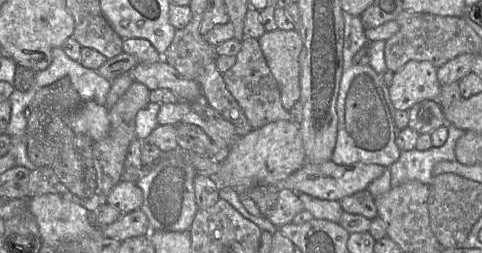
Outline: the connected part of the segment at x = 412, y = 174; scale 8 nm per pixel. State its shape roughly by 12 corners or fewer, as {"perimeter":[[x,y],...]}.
{"perimeter":[[448,125],[444,145],[401,151],[392,164],[392,188],[408,181],[430,185],[433,168],[457,160],[465,130]]}

